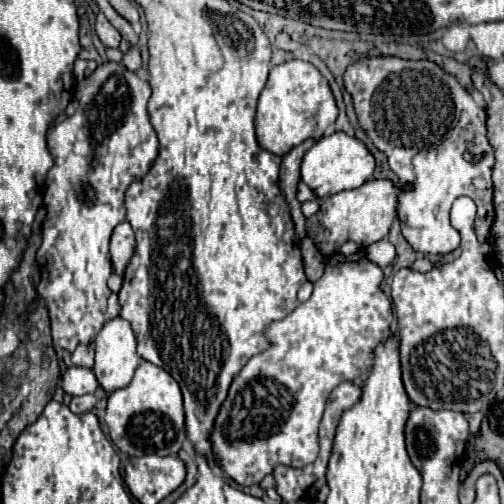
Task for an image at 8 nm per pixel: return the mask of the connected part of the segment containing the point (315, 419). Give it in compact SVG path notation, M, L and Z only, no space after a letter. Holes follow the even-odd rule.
M340 253L328 257L326 261L326 269L324 269L324 275L314 283L314 291L312 291L312 297L304 303L300 303L288 317L280 319L280 321L274 321L266 327L264 335L268 339L268 349L264 349L262 353L254 355L244 367L242 371L234 377L232 385L230 385L230 391L228 391L228 397L224 399L224 403L220 405L220 411L214 419L214 425L212 425L212 431L208 435L208 441L212 445L212 455L214 459L218 461L220 469L230 477L234 479L238 485L254 485L254 483L260 483L268 473L272 473L272 469L276 465L290 465L290 467L306 467L310 465L316 457L318 457L318 425L320 425L320 419L322 419L322 411L324 411L324 405L326 405L326 399L330 395L330 391L344 383L344 381L352 381L356 379L358 375L362 375L364 371L368 371L372 367L372 351L378 343L382 343L388 335L390 335L390 323L392 323L392 303L388 301L388 297L384 295L384 291L380 289L380 281L382 281L382 269L374 263L370 263L366 259L366 255L358 253L358 255L352 255L352 257L342 257ZM272 435L278 435L278 441L266 441L270 439Z

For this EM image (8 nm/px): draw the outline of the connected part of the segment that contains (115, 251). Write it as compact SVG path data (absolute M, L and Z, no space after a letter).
M128 221L120 223L110 239L110 257L112 257L112 265L114 265L114 273L116 275L124 275L124 269L130 261L130 257L134 255L134 247L136 247L136 239L134 239L134 231L130 227Z

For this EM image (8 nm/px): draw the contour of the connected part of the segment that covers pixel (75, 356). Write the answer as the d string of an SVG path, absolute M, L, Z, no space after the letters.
M78 345L72 353L72 363L78 367L92 367L94 365L94 345Z

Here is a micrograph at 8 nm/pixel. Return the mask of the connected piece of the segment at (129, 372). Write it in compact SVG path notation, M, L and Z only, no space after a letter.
M122 317L110 319L100 329L94 343L96 343L96 365L92 367L92 371L100 387L106 393L128 387L136 367L140 365L132 325Z

